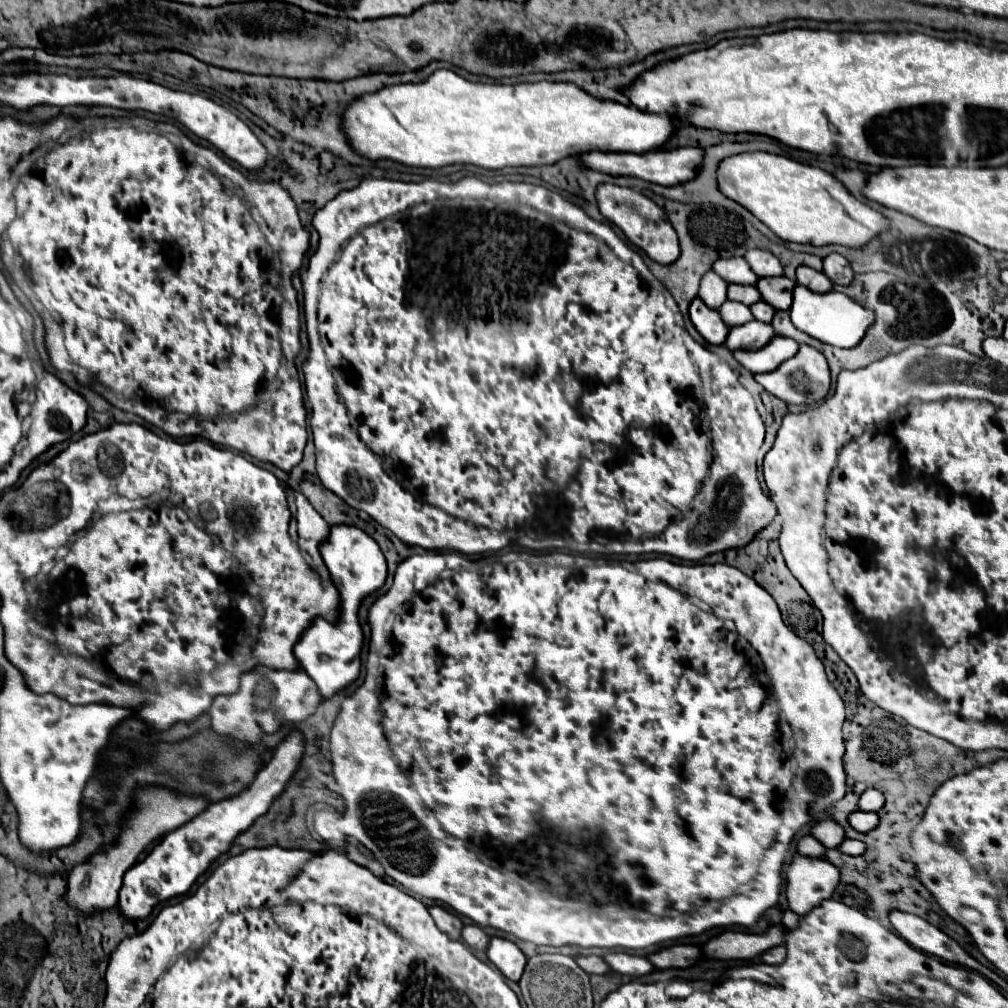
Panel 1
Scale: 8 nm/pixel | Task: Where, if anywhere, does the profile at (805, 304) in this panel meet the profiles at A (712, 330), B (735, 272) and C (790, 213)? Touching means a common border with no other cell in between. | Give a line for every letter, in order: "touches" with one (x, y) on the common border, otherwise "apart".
A: apart
B: apart
C: apart

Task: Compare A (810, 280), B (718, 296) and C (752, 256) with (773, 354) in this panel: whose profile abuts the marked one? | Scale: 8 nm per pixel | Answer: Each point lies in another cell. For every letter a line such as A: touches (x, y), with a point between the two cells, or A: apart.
A: apart
B: apart
C: apart

